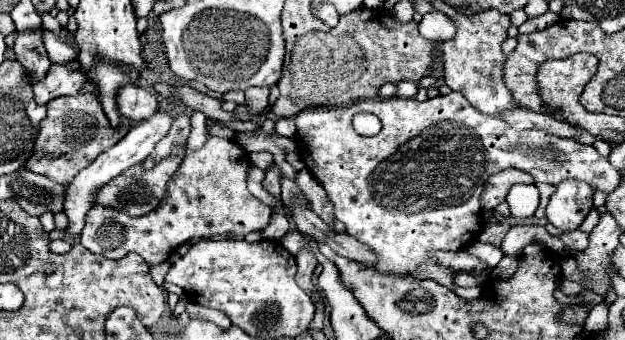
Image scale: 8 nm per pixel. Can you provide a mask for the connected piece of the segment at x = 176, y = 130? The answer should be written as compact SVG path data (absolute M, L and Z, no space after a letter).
M179 114L173 118L173 124L167 132L167 136L163 140L157 142L155 150L151 152L151 156L147 156L139 166L141 170L149 170L151 166L155 166L155 162L163 160L167 154L171 154L171 150L175 146L187 146L187 138L189 138L189 132L191 132L191 118L187 114Z

